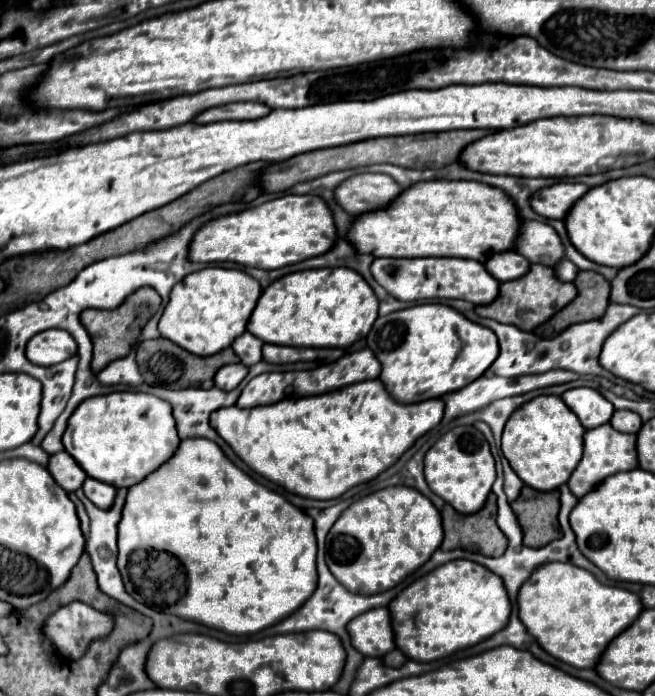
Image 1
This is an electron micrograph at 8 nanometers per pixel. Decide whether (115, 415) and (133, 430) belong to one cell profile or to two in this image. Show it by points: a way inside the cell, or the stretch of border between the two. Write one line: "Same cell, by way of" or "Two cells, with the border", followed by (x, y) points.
Same cell, by way of (133, 419)

